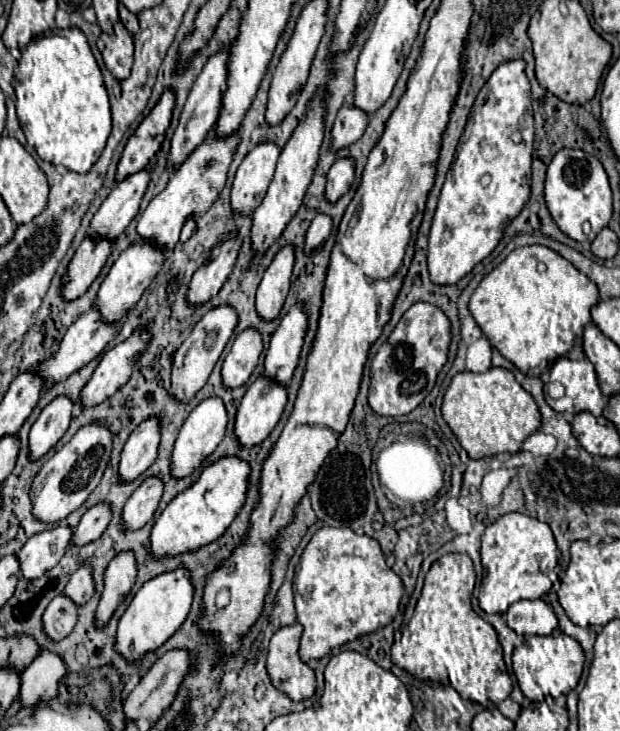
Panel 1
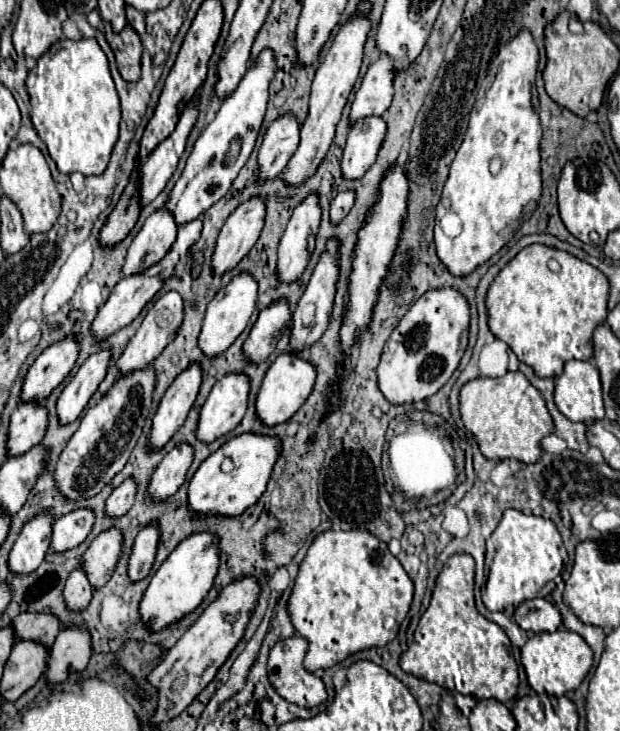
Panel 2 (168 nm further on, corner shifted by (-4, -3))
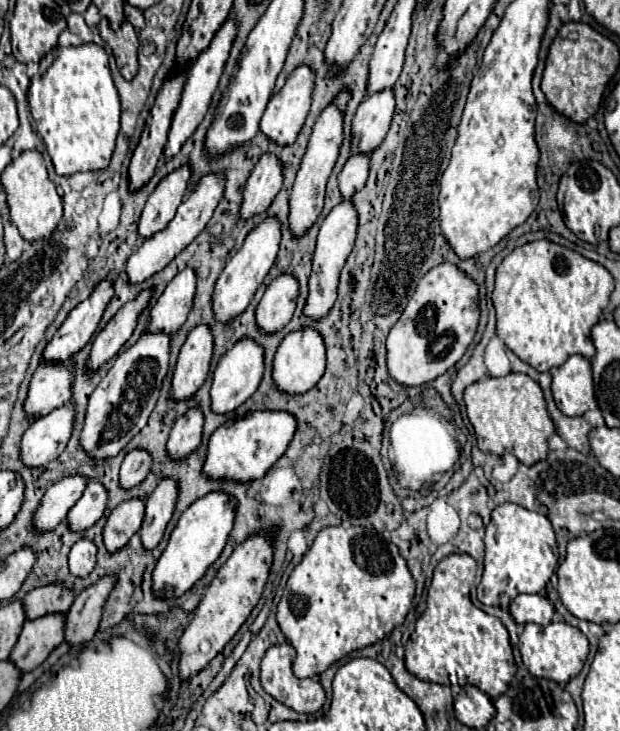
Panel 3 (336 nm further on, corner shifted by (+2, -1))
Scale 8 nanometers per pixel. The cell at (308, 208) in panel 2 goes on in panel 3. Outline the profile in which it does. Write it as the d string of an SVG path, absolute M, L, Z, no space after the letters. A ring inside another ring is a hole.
M341 91L337 93L329 105L319 113L315 125L313 125L313 133L309 137L307 143L307 151L303 155L295 185L293 185L293 193L291 193L291 213L289 213L289 227L295 235L303 235L321 215L323 209L323 197L325 197L325 185L327 179L333 171L333 165L339 157L339 149L343 143L343 115L345 115L345 107L351 99L351 91Z

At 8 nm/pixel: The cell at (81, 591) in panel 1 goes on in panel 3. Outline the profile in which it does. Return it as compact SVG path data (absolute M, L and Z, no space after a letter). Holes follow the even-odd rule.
M129 499L125 503L119 503L103 529L105 545L109 551L117 551L119 547L125 547L127 541L141 529L145 517L145 499Z

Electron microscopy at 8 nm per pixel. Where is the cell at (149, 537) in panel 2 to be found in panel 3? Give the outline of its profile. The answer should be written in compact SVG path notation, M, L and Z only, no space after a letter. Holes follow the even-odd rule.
M161 479L161 483L155 487L155 491L147 497L145 521L139 531L145 549L153 549L161 541L165 527L175 511L177 495L179 495L177 481L175 479Z

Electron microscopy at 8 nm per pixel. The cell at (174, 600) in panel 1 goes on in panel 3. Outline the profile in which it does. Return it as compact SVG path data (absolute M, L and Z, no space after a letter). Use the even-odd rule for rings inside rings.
M211 491L185 509L153 571L153 591L157 597L179 597L205 575L207 567L217 561L225 547L225 541L233 529L235 509L237 499L225 491Z

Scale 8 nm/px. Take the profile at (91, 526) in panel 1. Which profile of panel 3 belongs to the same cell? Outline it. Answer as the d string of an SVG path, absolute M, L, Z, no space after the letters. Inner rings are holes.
M141 447L129 451L121 463L121 473L119 473L121 487L129 489L129 487L139 485L145 479L145 475L149 473L151 463L153 463L153 457L149 455L149 451L145 451Z

